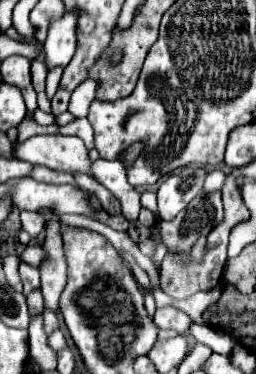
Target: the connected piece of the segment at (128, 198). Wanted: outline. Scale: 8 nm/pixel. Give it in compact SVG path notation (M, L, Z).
M97 159L97 161L91 163L89 173L121 201L121 205L123 205L123 215L125 215L127 219L137 219L137 215L139 215L139 211L141 211L139 193L127 183L125 167L123 167L119 161Z

